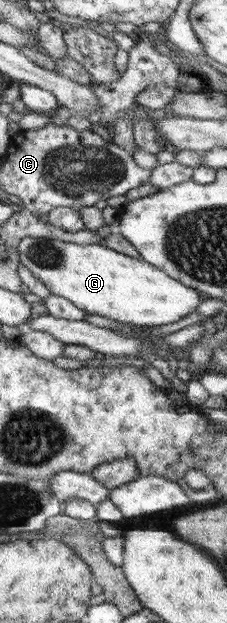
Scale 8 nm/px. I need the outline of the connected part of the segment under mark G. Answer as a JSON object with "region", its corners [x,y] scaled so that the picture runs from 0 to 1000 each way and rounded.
{"region":[[[154,379],[110,380],[75,393],[75,403],[93,424],[141,438],[150,446],[176,449],[220,470],[282,475],[396,506],[445,506],[555,520],[696,526],[731,518],[775,518],[828,502],[846,504],[846,499],[863,499],[863,493],[907,478],[868,464],[802,456],[661,421],[573,413],[458,392],[344,393],[238,382]]]}

